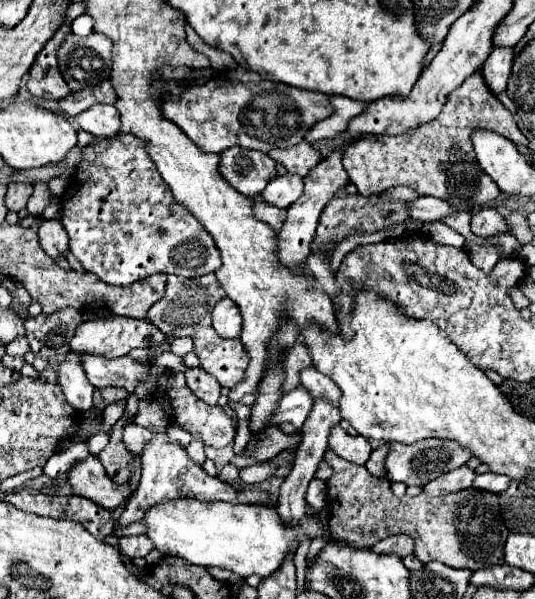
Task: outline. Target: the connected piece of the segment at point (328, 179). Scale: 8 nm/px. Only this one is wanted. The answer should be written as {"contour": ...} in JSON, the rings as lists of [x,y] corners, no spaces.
{"contour":[[[344,146],[332,150],[320,164],[316,164],[306,176],[304,176],[304,194],[288,208],[288,218],[278,232],[278,258],[284,266],[296,268],[306,260],[310,254],[310,242],[314,238],[314,232],[318,228],[318,218],[326,206],[326,202],[340,190],[348,186],[348,176],[342,166],[342,156],[344,156]]]}

